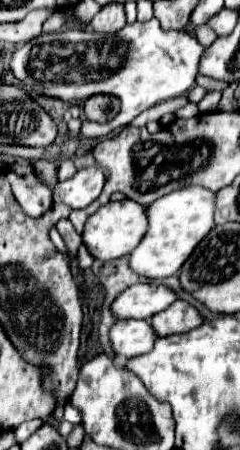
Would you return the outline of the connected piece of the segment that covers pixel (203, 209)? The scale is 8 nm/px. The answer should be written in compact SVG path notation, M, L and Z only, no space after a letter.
M187 187L175 193L167 193L165 197L159 197L147 209L149 229L143 241L131 253L129 259L131 269L149 279L163 279L175 275L183 267L183 261L187 261L187 257L193 253L195 245L199 245L199 241L209 233L209 229L215 227L213 215L215 215L215 193L211 193L211 189Z

